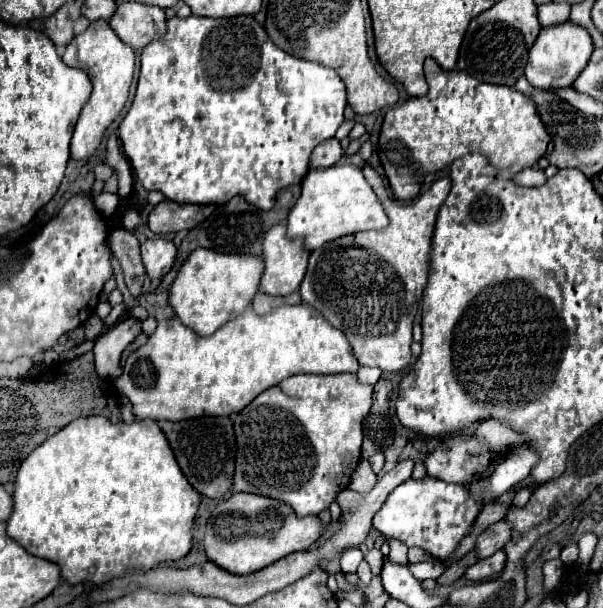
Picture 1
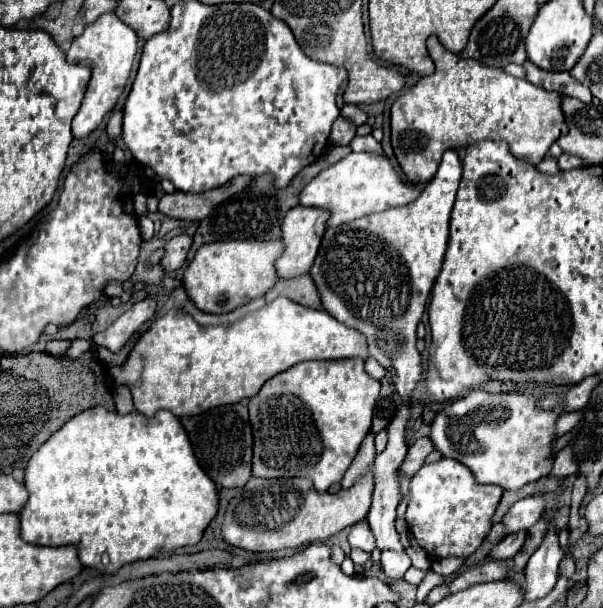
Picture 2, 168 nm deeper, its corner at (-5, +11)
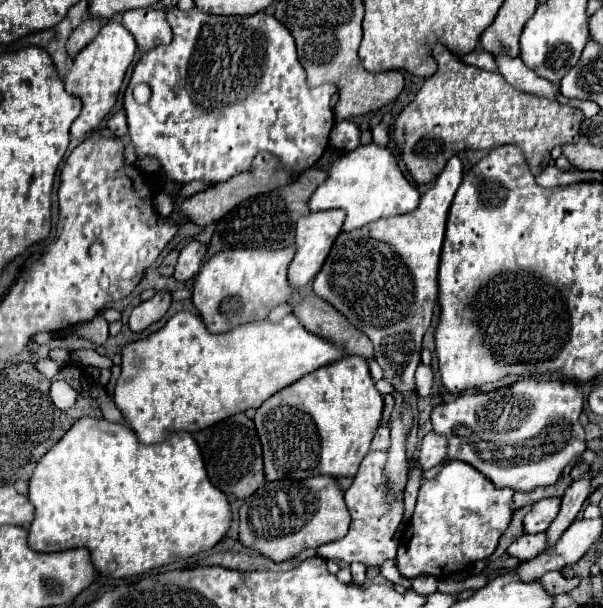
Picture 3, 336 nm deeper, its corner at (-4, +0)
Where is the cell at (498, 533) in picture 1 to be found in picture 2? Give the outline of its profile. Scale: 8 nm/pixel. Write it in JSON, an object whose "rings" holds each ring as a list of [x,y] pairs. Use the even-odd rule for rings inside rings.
{"rings":[[[526,497],[514,503],[506,513],[506,517],[502,519],[502,525],[506,525],[506,533],[516,533],[532,527],[540,519],[544,507],[546,503],[542,497]]]}

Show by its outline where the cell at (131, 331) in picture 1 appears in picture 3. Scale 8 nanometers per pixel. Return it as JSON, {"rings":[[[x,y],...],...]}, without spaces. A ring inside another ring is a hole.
{"rings":[[[155,292],[153,298],[137,304],[131,312],[131,318],[129,318],[129,328],[133,332],[141,332],[145,330],[149,324],[161,320],[165,316],[165,312],[169,310],[171,306],[171,292]]]}

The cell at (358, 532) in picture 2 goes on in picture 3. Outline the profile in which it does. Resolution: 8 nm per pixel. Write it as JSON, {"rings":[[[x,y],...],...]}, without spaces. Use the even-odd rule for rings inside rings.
{"rings":[[[387,450],[383,452],[369,452],[359,472],[355,474],[355,480],[351,488],[345,492],[345,502],[351,514],[351,523],[347,536],[329,544],[323,544],[317,548],[317,554],[321,558],[331,560],[343,560],[343,562],[361,562],[365,566],[379,566],[385,560],[395,558],[395,542],[393,534],[403,520],[403,496],[389,498],[389,490],[383,486],[385,478],[385,464],[387,464]]]}

